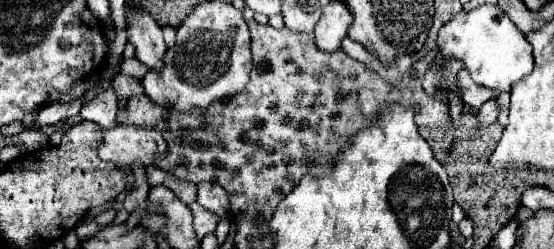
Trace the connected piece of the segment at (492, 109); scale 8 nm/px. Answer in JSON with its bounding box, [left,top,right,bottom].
[476,99,498,127]

